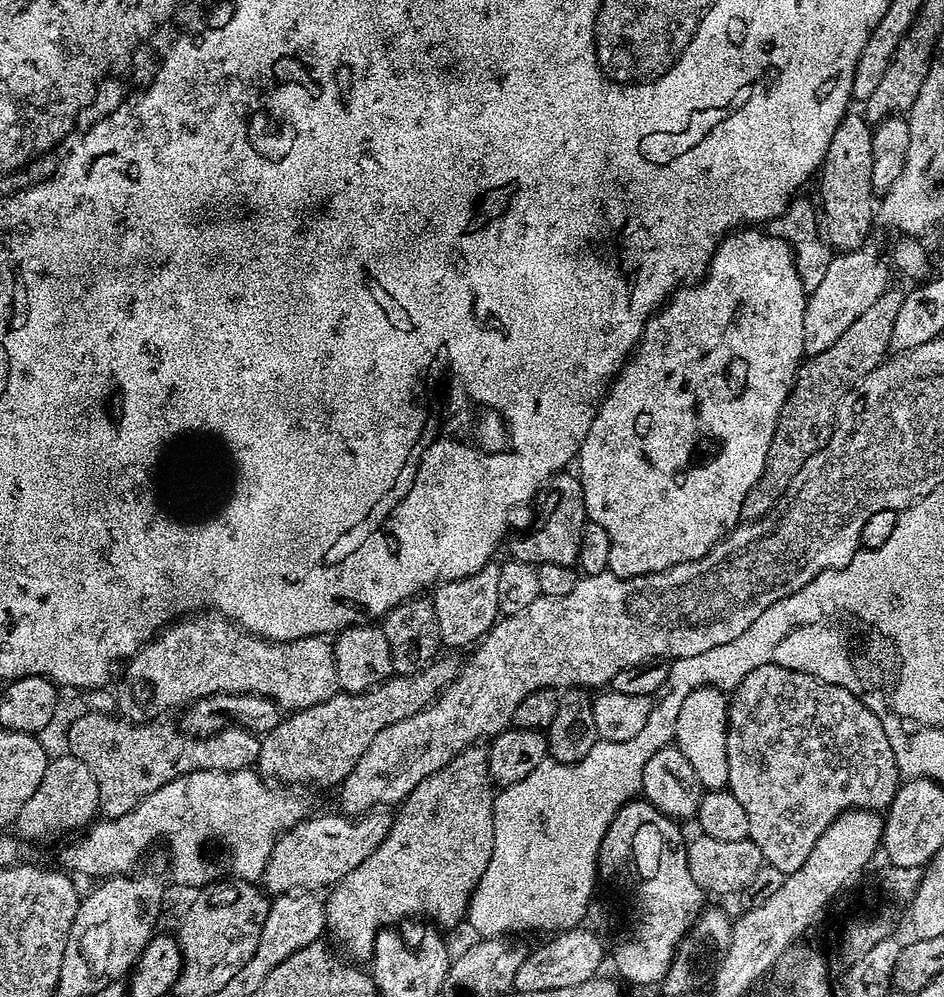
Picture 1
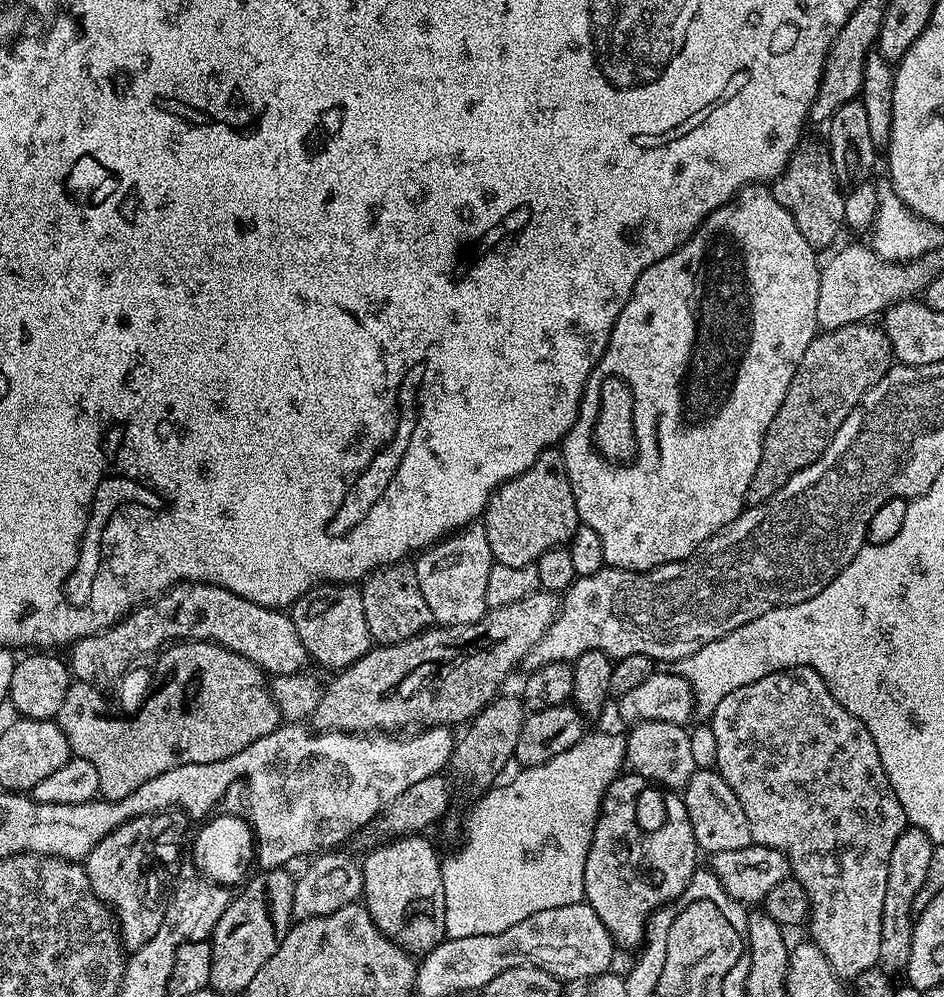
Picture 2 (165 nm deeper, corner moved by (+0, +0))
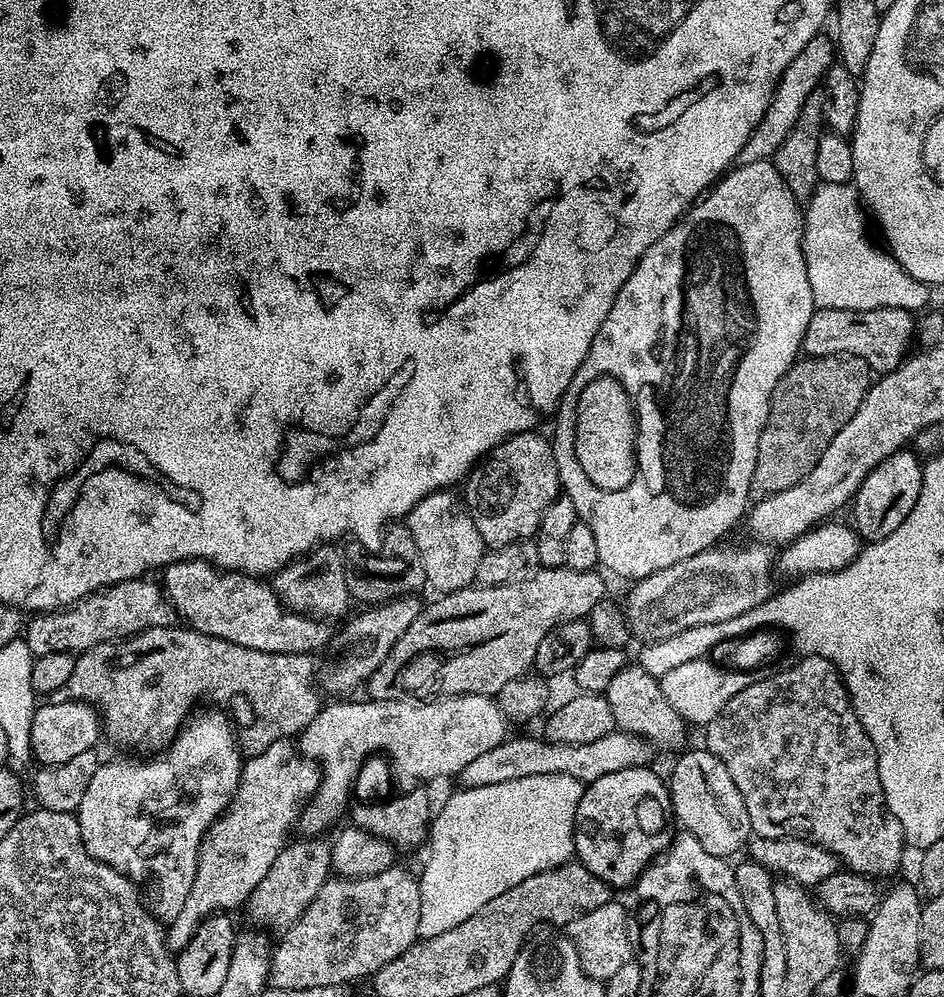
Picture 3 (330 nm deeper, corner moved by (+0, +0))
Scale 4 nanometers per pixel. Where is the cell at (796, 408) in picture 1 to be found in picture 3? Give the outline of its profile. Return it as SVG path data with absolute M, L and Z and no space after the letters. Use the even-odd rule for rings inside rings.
M810 356L796 361L787 374L778 382L773 390L770 414L766 418L766 426L758 438L758 462L754 462L754 474L750 482L750 493L753 497L773 496L782 490L790 490L822 458L822 450L830 446L834 434L854 418L858 406L862 406L862 398L868 393L870 369L862 358L853 356Z

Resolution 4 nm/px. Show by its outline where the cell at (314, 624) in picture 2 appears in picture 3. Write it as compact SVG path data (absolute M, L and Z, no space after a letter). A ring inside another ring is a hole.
M325 542L312 549L311 552L293 559L291 564L280 569L275 576L271 577L272 589L276 597L283 602L285 608L292 612L302 612L306 616L315 616L318 620L335 621L335 616L340 616L350 605L348 587L346 586L346 566L344 565L344 552L336 549L337 545L332 542Z

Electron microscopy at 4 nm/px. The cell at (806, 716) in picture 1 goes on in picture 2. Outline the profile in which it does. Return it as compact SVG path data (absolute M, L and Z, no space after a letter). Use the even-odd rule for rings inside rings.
M786 668L782 672L771 672L766 678L758 678L758 682L750 682L750 686L738 686L734 694L726 694L722 702L712 711L710 726L714 730L714 742L718 742L715 771L734 790L738 802L742 802L742 810L746 810L746 818L750 821L750 834L753 844L776 848L788 859L791 875L804 886L808 895L810 911L806 929L811 943L817 944L830 966L841 981L855 981L862 970L870 970L880 964L880 947L882 946L882 902L886 898L886 874L890 854L894 851L894 842L898 834L906 827L904 811L886 778L886 770L882 766L882 758L878 754L878 746L874 738L870 738L870 730L854 714L850 714L830 694L826 682L812 668Z

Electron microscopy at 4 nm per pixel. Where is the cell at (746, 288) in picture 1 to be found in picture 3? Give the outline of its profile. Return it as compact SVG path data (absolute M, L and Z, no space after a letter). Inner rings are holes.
M755 160L733 167L721 176L703 199L693 204L676 221L676 225L666 230L666 234L662 234L662 238L658 238L658 242L654 242L654 246L642 254L630 278L626 278L622 290L618 290L614 306L610 314L606 314L598 334L594 334L594 342L590 342L590 350L573 380L584 380L584 372L588 372L588 376L592 376L592 372L601 375L600 368L608 368L608 372L622 376L624 384L628 384L628 388L632 388L640 400L576 400L576 388L568 388L554 416L556 436L551 437L563 495L574 502L579 523L590 526L598 545L600 564L608 567L614 575L621 576L627 582L635 582L658 570L666 570L666 566L674 566L674 562L682 562L694 554L717 547L723 541L720 539L739 520L741 523L745 519L750 508L754 462L758 462L758 438L770 414L773 390L799 359L806 326L810 326L810 318L817 309L814 294L810 290L810 278L806 278L803 243L804 214L801 201L792 193L790 186L786 186L772 160Z

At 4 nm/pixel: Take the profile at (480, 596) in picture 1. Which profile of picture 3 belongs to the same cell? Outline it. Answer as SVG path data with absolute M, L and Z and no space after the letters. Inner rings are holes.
M452 490L432 492L415 504L406 517L410 534L414 534L414 546L418 546L418 558L422 558L424 579L440 594L469 587L476 579L478 562L482 562L486 551L482 534L478 534L478 526L474 526L468 507L454 493Z

